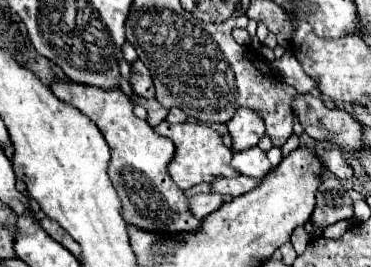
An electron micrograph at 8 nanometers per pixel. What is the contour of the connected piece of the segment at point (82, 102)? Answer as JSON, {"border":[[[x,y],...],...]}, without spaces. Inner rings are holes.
{"border":[[[54,83],[52,93],[90,117],[102,131],[106,143],[110,145],[110,179],[120,195],[122,213],[126,221],[138,229],[150,233],[194,233],[200,229],[202,221],[190,211],[190,201],[186,193],[168,175],[168,165],[174,159],[174,143],[168,137],[158,135],[148,121],[138,119],[132,111],[132,101],[120,91],[106,93],[104,89],[86,89],[74,83]]]}

